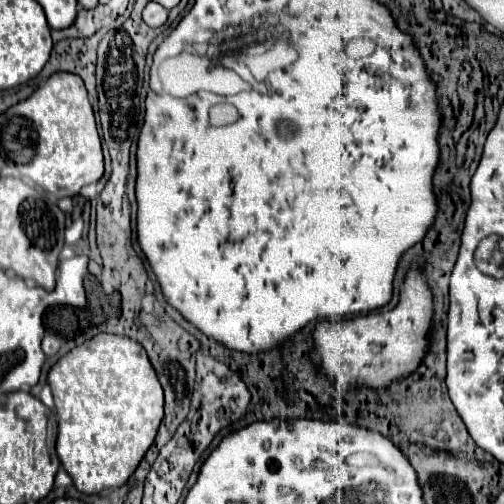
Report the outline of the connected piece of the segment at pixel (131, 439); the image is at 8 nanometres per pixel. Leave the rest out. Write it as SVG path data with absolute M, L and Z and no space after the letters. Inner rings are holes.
M99 333L63 355L47 373L57 411L57 455L81 493L121 487L137 469L163 419L163 389L145 349L121 335Z

